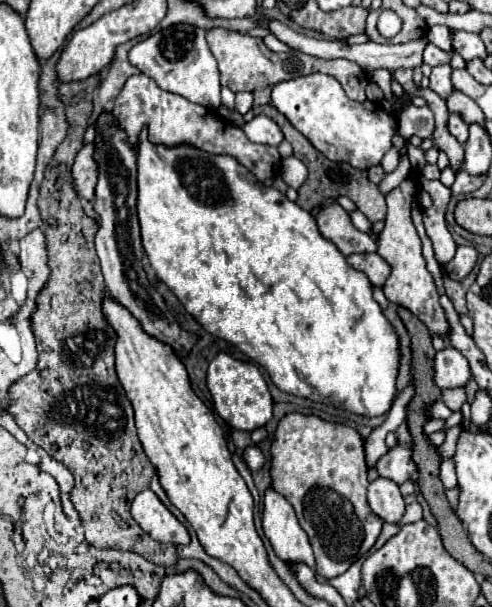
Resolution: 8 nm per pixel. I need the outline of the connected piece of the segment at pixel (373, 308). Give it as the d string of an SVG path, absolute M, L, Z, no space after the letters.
M141 130L139 144L137 144L137 216L141 224L141 238L143 248L149 256L151 268L157 272L157 276L169 286L169 290L179 298L179 302L185 306L185 310L213 336L227 340L229 344L237 346L243 354L253 358L259 366L267 370L271 376L271 382L281 388L283 392L289 392L293 396L311 398L317 402L331 402L341 404L353 414L361 416L379 416L391 408L391 402L395 398L395 378L397 378L397 366L399 366L399 340L387 318L383 316L379 304L373 300L371 282L365 278L363 272L351 268L345 260L345 256L321 236L317 228L317 220L305 212L295 202L289 202L285 194L281 194L275 188L265 188L263 182L255 178L253 172L249 172L245 166L237 162L233 156L223 154L209 154L205 150L199 150L197 146L181 144L181 146L165 146L165 144L153 144L147 140L147 130Z

